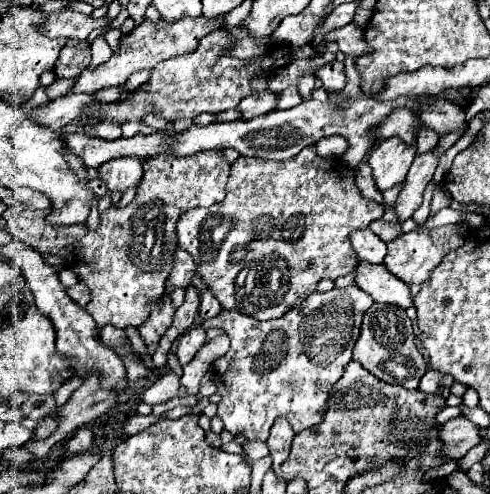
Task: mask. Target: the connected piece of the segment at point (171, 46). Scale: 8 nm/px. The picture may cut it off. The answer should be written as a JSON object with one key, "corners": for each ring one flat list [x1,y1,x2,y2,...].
{"corners":[[199,16,199,18,181,18,181,20,173,22,173,24,167,24,165,20,159,20,155,24,149,22,149,20,145,20,127,38,121,40,119,54,111,56,109,62,97,66,93,70,85,68,85,72,81,72,81,76,77,78,77,84,75,84,73,92,93,94,93,92,97,92,101,88,107,88,107,86,121,86,137,70,155,68,161,60,167,60,171,56,179,56,179,54,185,54,185,52,193,52,193,48,197,48,199,40,203,36,207,36,209,32,219,30,221,24,223,24,223,16,211,18,211,20,205,18,205,16]]}

